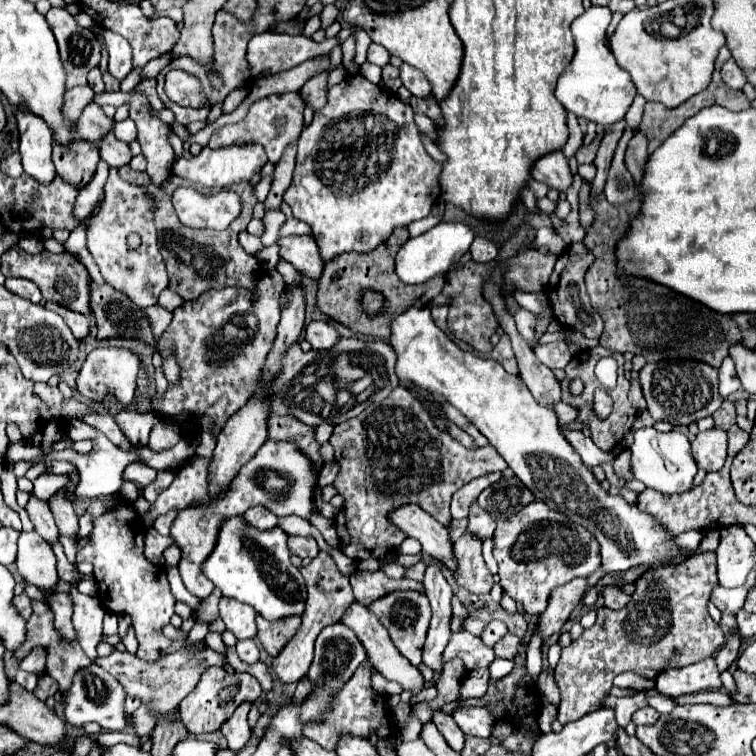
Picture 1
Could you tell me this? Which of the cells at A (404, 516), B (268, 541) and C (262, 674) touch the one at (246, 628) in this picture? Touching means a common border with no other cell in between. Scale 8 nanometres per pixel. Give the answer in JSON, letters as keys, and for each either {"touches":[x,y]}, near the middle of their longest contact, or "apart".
{"A":"apart","B":{"touches":[241,603]},"C":"apart"}

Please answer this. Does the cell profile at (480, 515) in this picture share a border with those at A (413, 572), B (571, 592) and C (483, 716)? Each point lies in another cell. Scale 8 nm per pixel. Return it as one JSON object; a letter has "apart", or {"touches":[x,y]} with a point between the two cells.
{"A":"apart","B":"apart","C":"apart"}

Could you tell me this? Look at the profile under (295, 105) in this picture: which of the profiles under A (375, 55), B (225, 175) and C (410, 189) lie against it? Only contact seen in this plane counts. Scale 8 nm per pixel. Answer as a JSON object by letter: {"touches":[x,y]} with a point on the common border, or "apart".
{"A":"apart","B":{"touches":[242,144]},"C":{"touches":[299,135]}}

